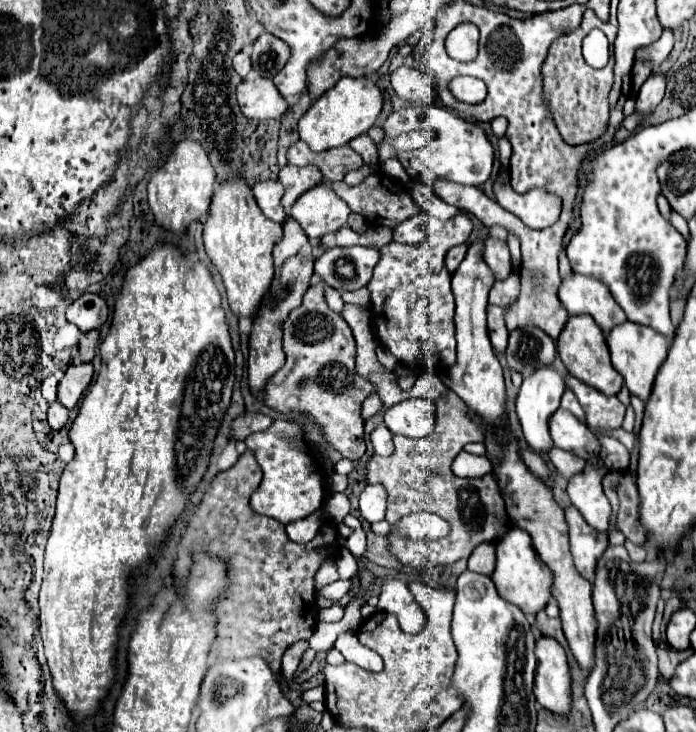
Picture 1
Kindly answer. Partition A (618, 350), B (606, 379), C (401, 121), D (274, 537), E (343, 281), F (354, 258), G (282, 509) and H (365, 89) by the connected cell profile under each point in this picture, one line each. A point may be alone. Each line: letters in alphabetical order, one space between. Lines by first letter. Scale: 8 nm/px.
A
B
C
D
E F
G
H

